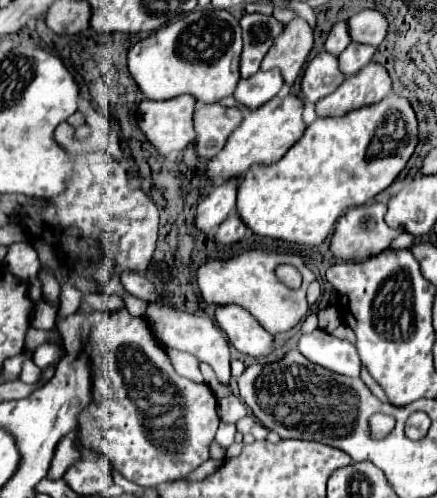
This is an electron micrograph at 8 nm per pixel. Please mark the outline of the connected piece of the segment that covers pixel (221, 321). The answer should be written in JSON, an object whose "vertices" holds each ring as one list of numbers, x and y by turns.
{"vertices":[[215,306,215,320,241,354,263,358,273,350,273,336,241,306]]}

